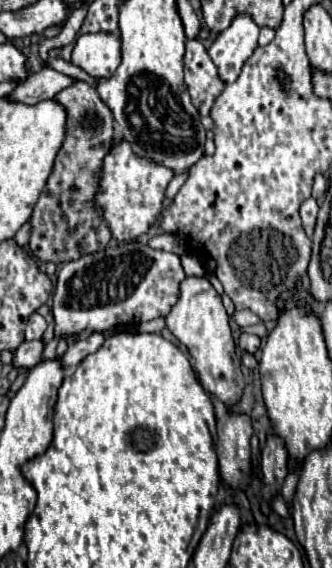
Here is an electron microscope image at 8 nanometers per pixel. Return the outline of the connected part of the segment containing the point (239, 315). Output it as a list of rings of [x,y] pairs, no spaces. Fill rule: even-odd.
[[[234,310],[232,320],[234,320],[238,326],[250,326],[250,324],[260,324],[260,322],[262,322],[262,320],[260,320],[258,316],[254,316],[250,310]]]

